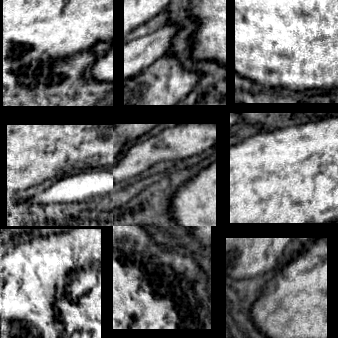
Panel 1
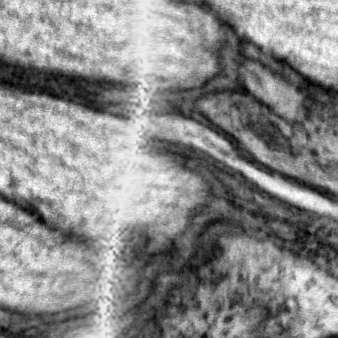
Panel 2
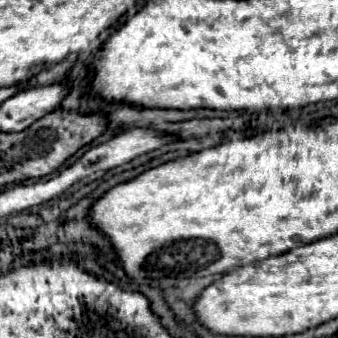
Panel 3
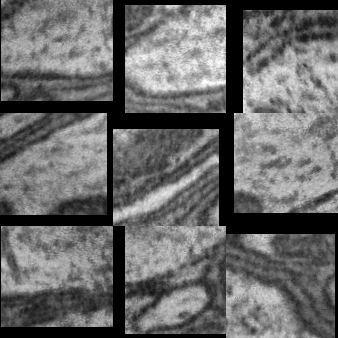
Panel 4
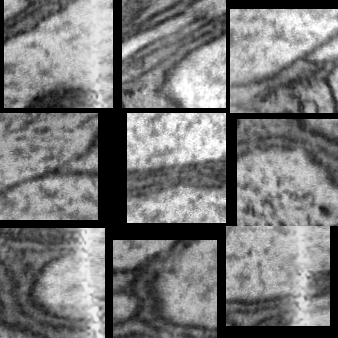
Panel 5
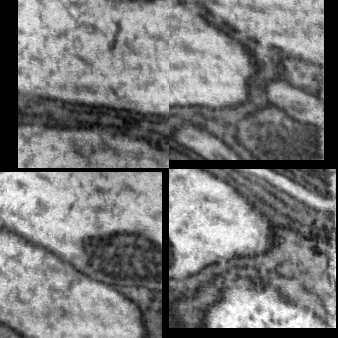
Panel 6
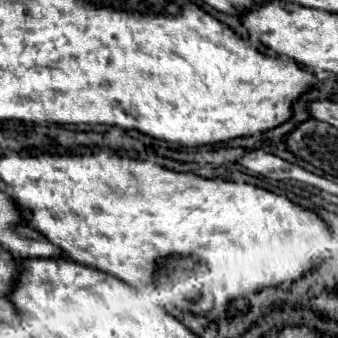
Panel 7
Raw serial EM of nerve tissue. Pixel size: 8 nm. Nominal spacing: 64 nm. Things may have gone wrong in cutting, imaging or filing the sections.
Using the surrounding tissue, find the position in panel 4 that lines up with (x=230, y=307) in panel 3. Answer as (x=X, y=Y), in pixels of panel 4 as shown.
(x=168, y=62)

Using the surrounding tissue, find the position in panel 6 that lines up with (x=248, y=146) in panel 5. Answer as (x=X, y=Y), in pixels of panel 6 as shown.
(x=277, y=266)

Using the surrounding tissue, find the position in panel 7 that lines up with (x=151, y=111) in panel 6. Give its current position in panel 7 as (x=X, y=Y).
(x=164, y=132)

